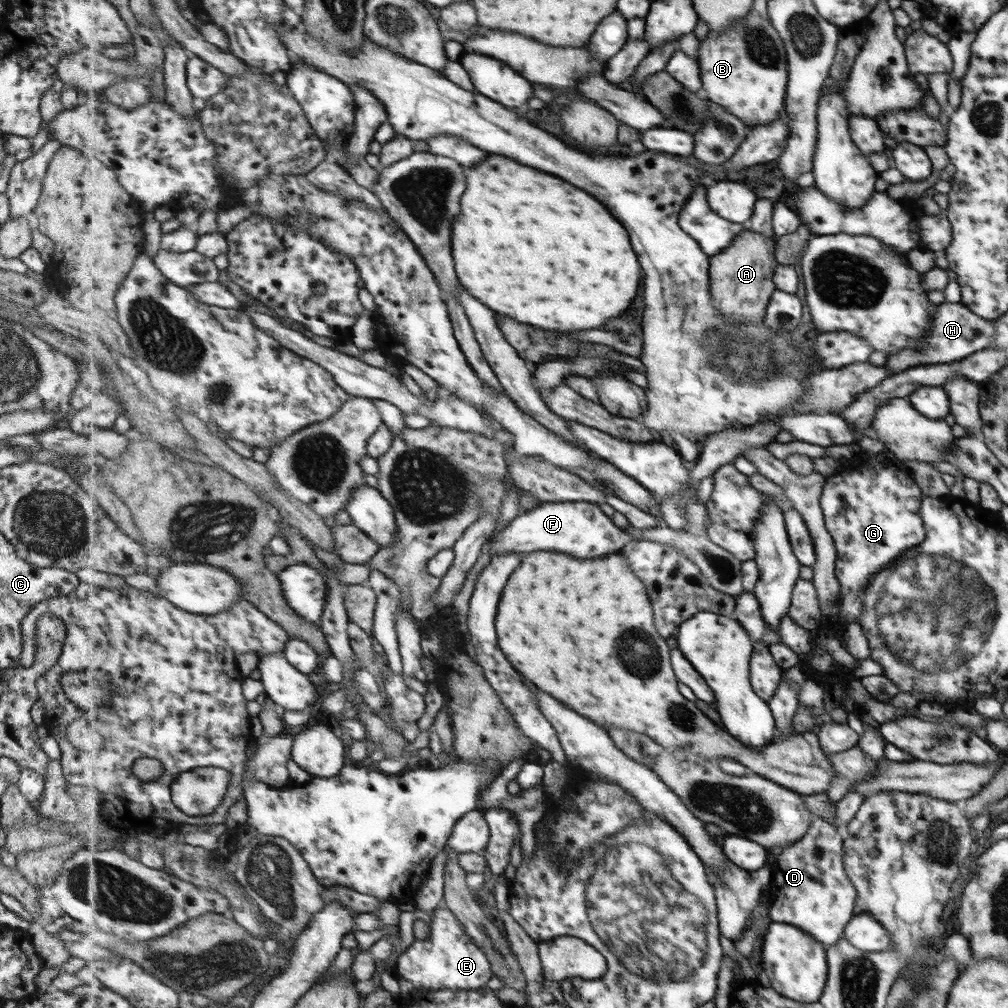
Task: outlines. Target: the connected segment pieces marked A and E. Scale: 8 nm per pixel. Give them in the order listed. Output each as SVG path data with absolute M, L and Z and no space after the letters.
M751 229L739 234L731 247L711 257L710 283L712 303L725 319L737 323L761 323L771 293L776 289L772 283L776 265L774 242Z
M439 906L433 912L434 936L429 940L415 939L405 952L399 954L394 967L397 978L403 977L416 984L417 992L485 987L493 974L493 966L486 952L473 942L472 936L467 934L463 923L449 907Z

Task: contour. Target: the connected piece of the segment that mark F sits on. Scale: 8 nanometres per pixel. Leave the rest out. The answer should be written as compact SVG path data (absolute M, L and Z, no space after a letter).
M543 502L538 507L535 506L528 512L521 512L507 524L504 529L497 528L490 537L490 554L500 555L504 552L535 552L535 550L557 550L557 552L567 552L577 558L599 558L605 554L615 554L633 539L637 539L632 534L625 532L613 524L611 517L607 516L601 508L599 502Z

